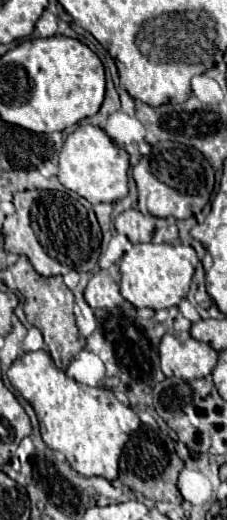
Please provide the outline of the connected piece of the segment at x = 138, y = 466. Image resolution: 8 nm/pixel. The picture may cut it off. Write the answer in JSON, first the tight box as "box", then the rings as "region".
{"box":[119,425,183,503],"region":[[[141,425],[139,431],[135,431],[121,455],[119,461],[119,481],[127,485],[131,491],[141,493],[143,497],[151,501],[171,501],[181,503],[183,497],[177,489],[177,475],[183,469],[183,461],[177,457],[171,441],[163,441],[161,433],[149,425]]]}

